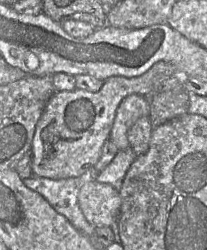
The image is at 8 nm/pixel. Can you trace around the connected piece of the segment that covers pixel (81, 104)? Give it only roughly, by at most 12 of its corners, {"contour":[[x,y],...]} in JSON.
{"contour":[[159,61],[97,92],[56,91],[36,125],[33,175],[86,173],[121,101],[179,74]]}

